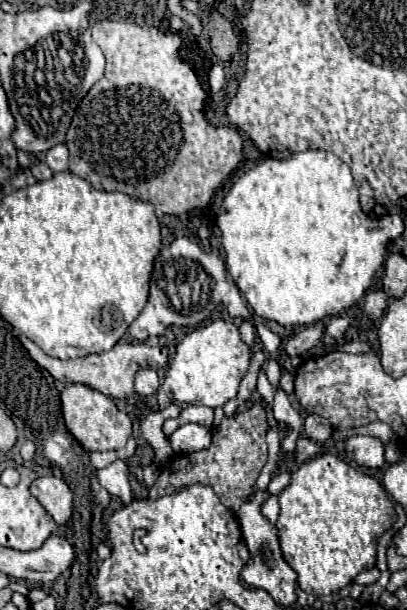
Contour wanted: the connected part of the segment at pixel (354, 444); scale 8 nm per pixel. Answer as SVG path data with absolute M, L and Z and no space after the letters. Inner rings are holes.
M355 435L345 441L345 451L349 457L367 469L379 469L385 463L385 449L381 439L369 437L369 435Z

